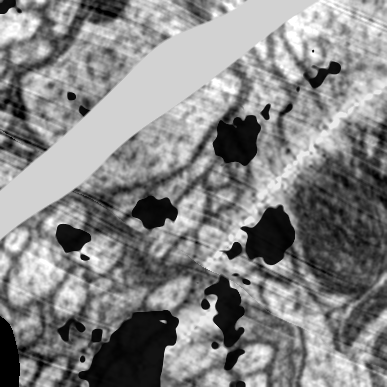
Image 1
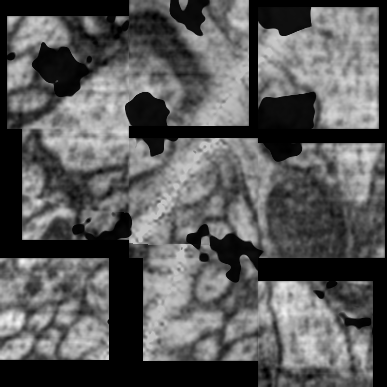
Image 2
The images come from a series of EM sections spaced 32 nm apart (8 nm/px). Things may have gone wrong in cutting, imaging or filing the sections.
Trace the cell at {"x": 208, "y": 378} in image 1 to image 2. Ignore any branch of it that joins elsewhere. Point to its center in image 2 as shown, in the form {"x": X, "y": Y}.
{"x": 208, "y": 349}

